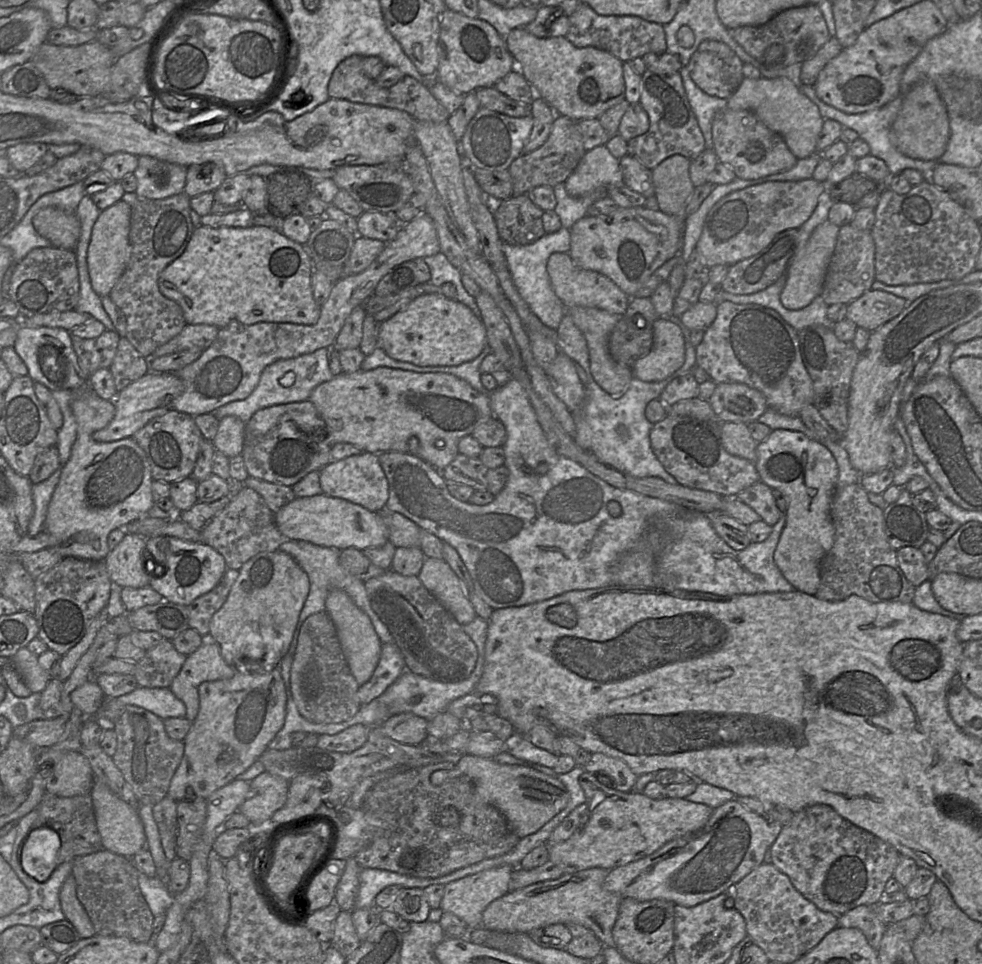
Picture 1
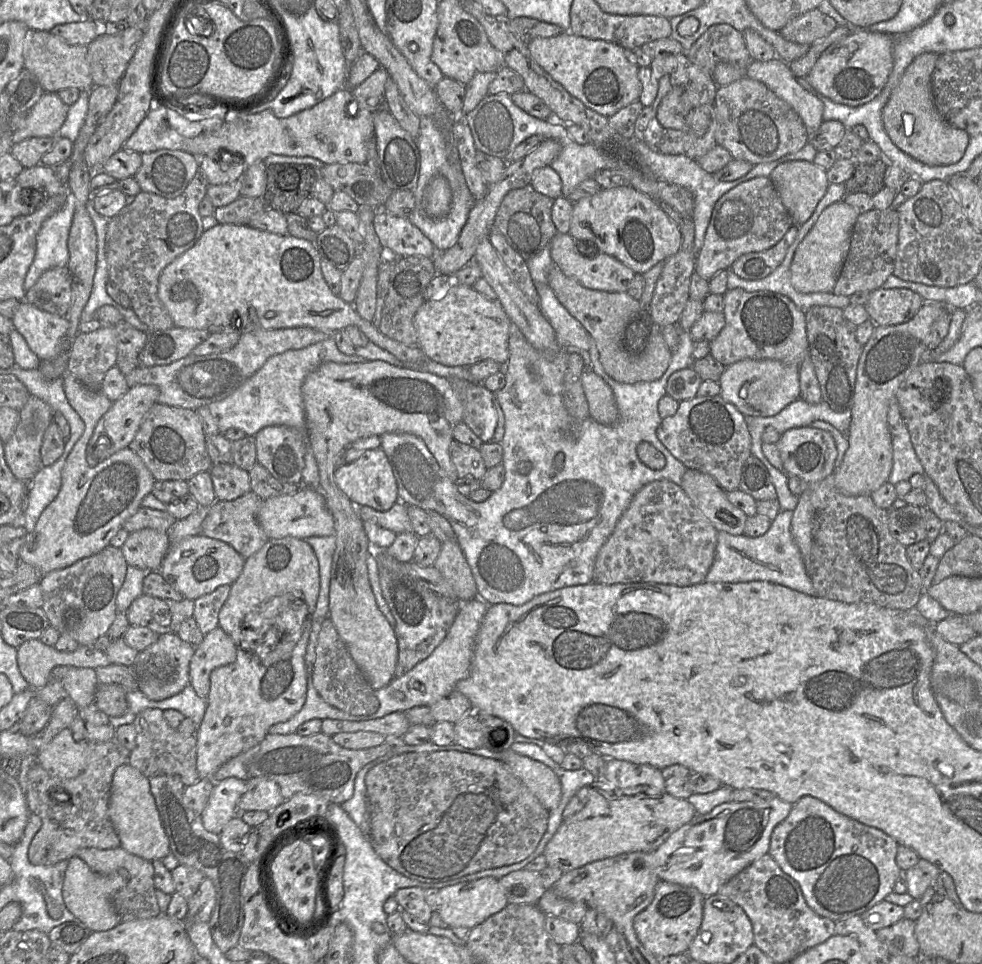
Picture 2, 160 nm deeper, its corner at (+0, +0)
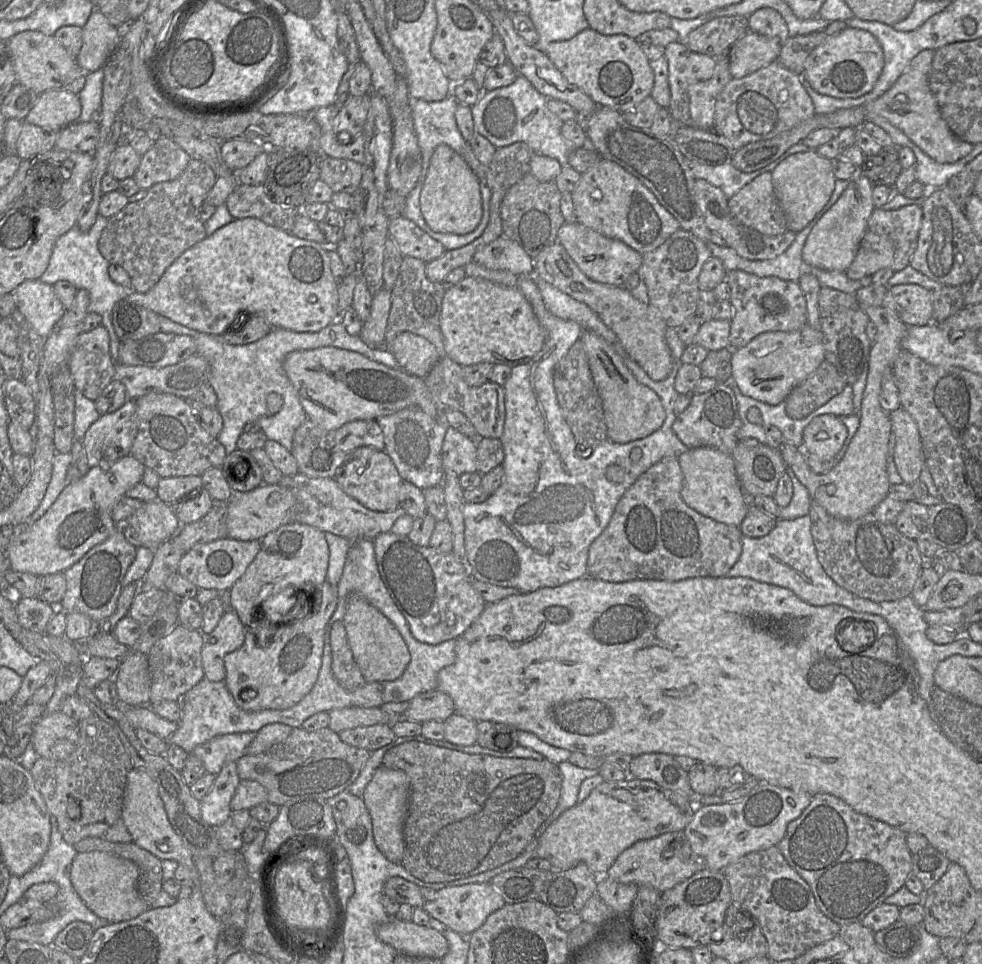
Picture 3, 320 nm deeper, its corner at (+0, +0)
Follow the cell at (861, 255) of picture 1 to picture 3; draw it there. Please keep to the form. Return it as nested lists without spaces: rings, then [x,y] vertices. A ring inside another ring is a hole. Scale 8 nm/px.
[[[907,205],[898,210],[875,208],[872,212],[856,256],[845,271],[848,278],[859,280],[874,275],[880,269],[899,272],[909,265],[916,250],[923,210],[920,205]]]

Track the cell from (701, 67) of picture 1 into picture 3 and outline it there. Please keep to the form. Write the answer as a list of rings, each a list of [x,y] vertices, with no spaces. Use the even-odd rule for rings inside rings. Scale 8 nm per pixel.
[[[714,18],[691,31],[684,44],[693,52],[712,58],[728,52],[748,32],[747,18]]]

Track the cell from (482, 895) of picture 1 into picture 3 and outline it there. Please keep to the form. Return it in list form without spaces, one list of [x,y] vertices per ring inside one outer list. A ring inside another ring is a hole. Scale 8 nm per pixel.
[[[490,882],[470,883],[460,886],[447,887],[436,892],[436,898],[425,901],[422,909],[441,923],[447,929],[458,934],[472,934],[477,930],[494,911],[502,908],[505,901],[501,894]]]

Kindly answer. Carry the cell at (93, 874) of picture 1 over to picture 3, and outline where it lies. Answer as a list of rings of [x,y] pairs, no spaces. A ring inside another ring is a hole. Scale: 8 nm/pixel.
[[[87,837],[74,844],[78,853],[101,851],[131,860],[139,868],[137,890],[149,906],[162,890],[162,861],[135,843],[114,843]]]

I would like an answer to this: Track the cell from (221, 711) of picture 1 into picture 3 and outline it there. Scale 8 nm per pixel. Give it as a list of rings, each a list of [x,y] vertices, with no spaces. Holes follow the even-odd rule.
[[[325,581],[320,585],[320,603],[315,598],[310,606],[305,602],[305,611],[299,620],[291,626],[278,629],[270,635],[270,631],[263,630],[260,626],[250,625],[246,632],[243,645],[225,656],[225,679],[228,690],[236,704],[244,711],[257,712],[261,710],[284,710],[291,708],[305,697],[315,685],[322,663],[324,637],[326,627],[337,607],[337,587]]]

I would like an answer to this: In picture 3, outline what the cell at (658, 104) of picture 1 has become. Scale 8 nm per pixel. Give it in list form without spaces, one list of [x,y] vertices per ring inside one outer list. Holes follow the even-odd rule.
[[[677,41],[664,47],[668,63],[668,82],[671,93],[667,110],[673,121],[690,125],[689,86],[712,77],[715,58],[691,51],[684,42]]]

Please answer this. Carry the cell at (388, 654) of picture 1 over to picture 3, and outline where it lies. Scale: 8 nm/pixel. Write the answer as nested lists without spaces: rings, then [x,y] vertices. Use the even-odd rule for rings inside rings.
[[[391,531],[378,535],[373,542],[381,579],[397,608],[405,617],[412,635],[419,642],[437,645],[457,639],[484,611],[486,603],[474,589],[467,565],[452,552],[442,553],[429,546],[418,546],[408,536],[397,535]]]

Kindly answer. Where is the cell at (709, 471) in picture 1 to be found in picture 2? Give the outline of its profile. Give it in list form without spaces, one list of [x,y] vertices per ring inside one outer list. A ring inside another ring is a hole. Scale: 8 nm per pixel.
[[[720,394],[681,401],[673,416],[662,419],[656,435],[687,469],[710,475],[726,492],[738,489],[742,467],[751,455],[751,437],[745,417]]]

